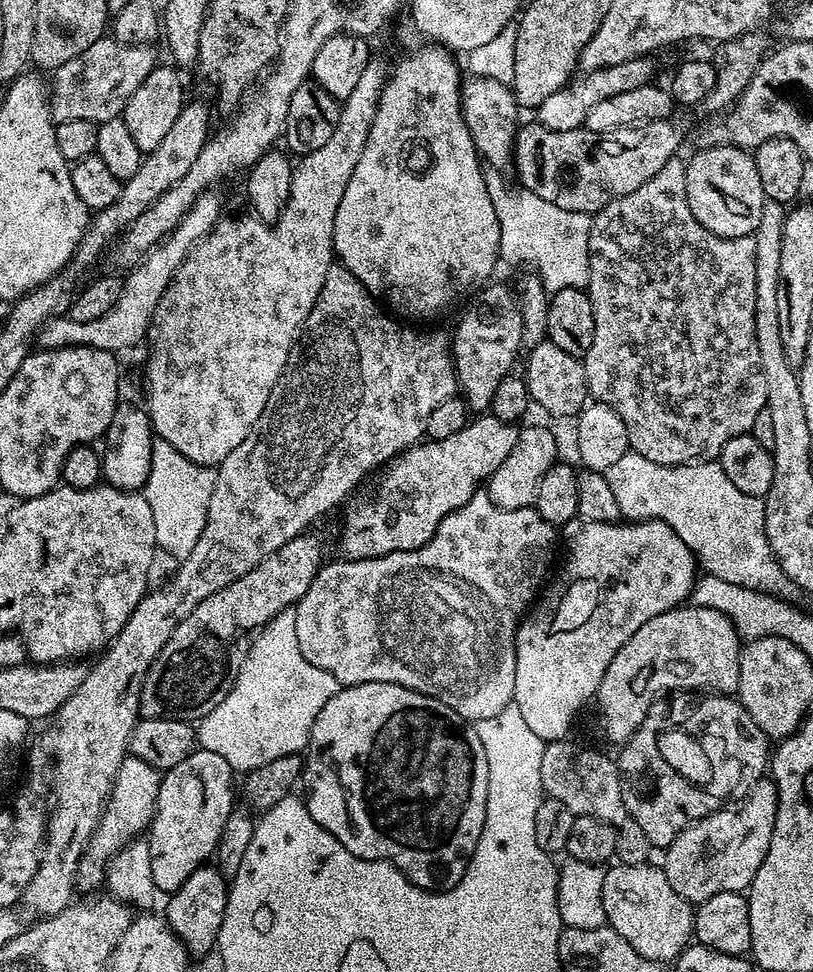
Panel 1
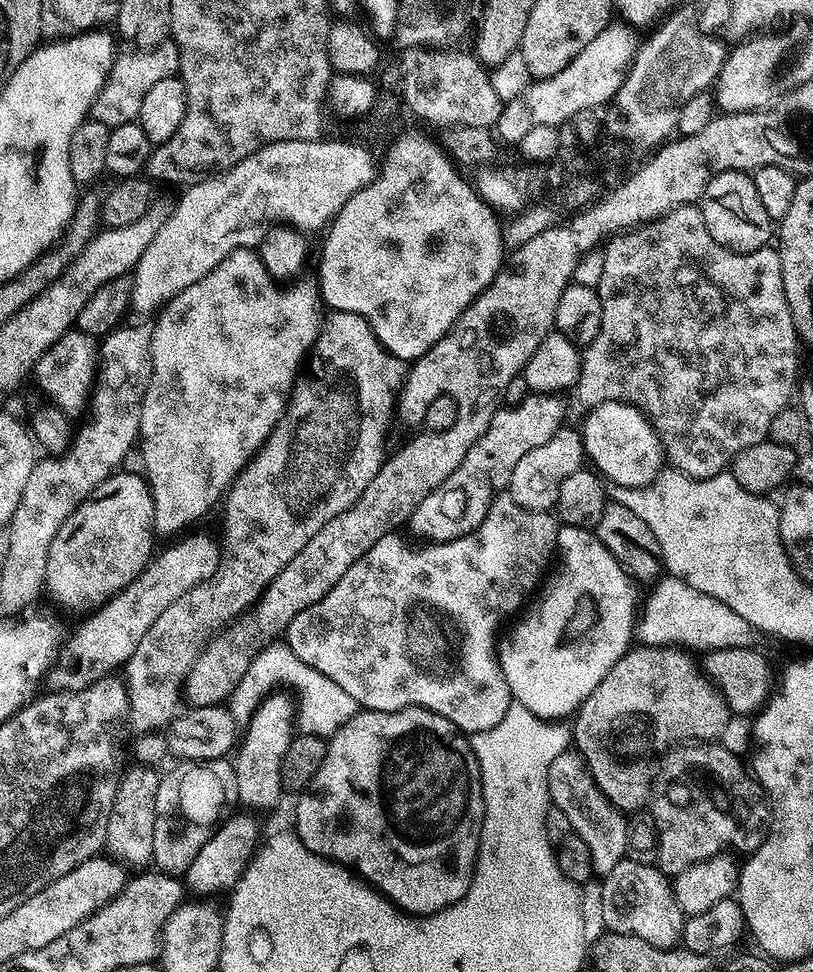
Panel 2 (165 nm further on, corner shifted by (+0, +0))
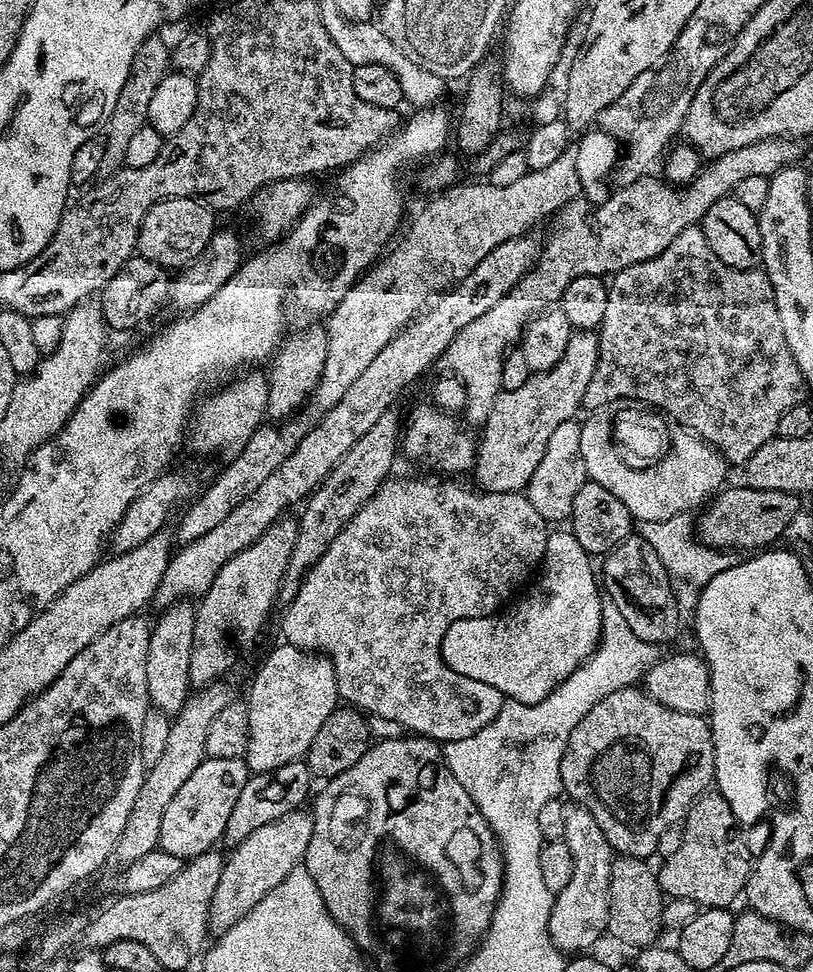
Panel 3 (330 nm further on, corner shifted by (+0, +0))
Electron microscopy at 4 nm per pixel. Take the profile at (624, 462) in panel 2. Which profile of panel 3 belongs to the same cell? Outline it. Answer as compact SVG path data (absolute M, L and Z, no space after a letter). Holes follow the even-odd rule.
M596 410L589 416L592 417L588 421L585 419L580 426L582 462L586 462L588 479L606 486L606 490L610 490L610 494L614 494L614 498L618 498L618 502L622 502L637 521L669 520L687 513L691 504L700 504L704 499L707 501L713 494L721 491L725 483L724 475L730 471L730 465L706 441L692 434L677 435L668 448L664 464L660 464L656 472L628 472L628 468L624 468L624 464L620 464L620 460L616 460L616 456L612 456L608 448L610 425L606 411Z

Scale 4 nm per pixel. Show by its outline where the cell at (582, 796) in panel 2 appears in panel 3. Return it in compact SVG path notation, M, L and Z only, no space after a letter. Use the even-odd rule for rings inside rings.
M568 802L563 809L563 840L566 846L570 846L570 854L574 854L574 875L570 877L566 890L555 893L550 910L548 937L561 952L576 954L581 950L588 950L600 935L605 935L608 927L608 887L614 853L598 822L594 821L593 815L586 808L578 803Z

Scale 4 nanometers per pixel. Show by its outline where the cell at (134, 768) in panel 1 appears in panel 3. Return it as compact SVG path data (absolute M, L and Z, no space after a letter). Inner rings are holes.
M177 601L167 605L156 624L151 627L151 638L147 646L146 686L149 705L167 716L180 712L190 694L189 678L190 654L193 648L195 607L187 601Z

